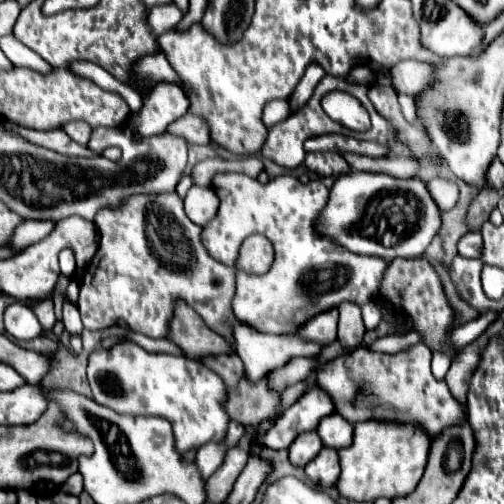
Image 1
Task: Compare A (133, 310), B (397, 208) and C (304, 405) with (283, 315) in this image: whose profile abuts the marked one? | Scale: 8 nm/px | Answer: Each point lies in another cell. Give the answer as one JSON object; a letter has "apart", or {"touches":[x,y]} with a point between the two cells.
{"A":{"touches":[209,254]},"B":{"touches":[339,243]},"C":"apart"}

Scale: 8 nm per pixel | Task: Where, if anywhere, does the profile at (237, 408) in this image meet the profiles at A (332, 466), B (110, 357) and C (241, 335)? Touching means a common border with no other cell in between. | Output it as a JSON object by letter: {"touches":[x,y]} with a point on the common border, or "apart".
{"A":"apart","B":{"touches":[223,407]},"C":{"touches":[251,379]}}

